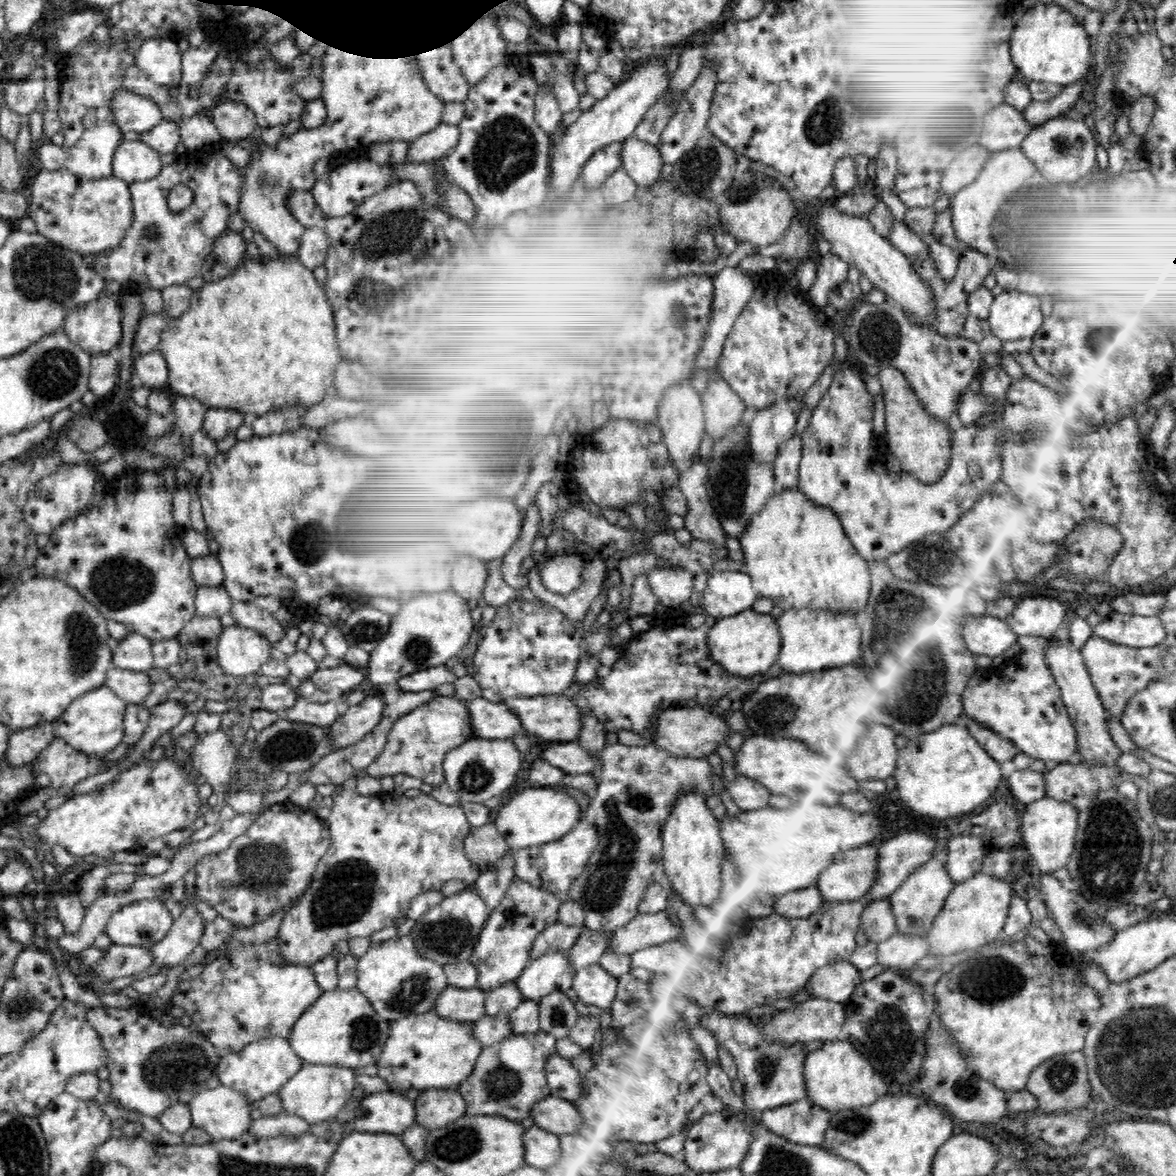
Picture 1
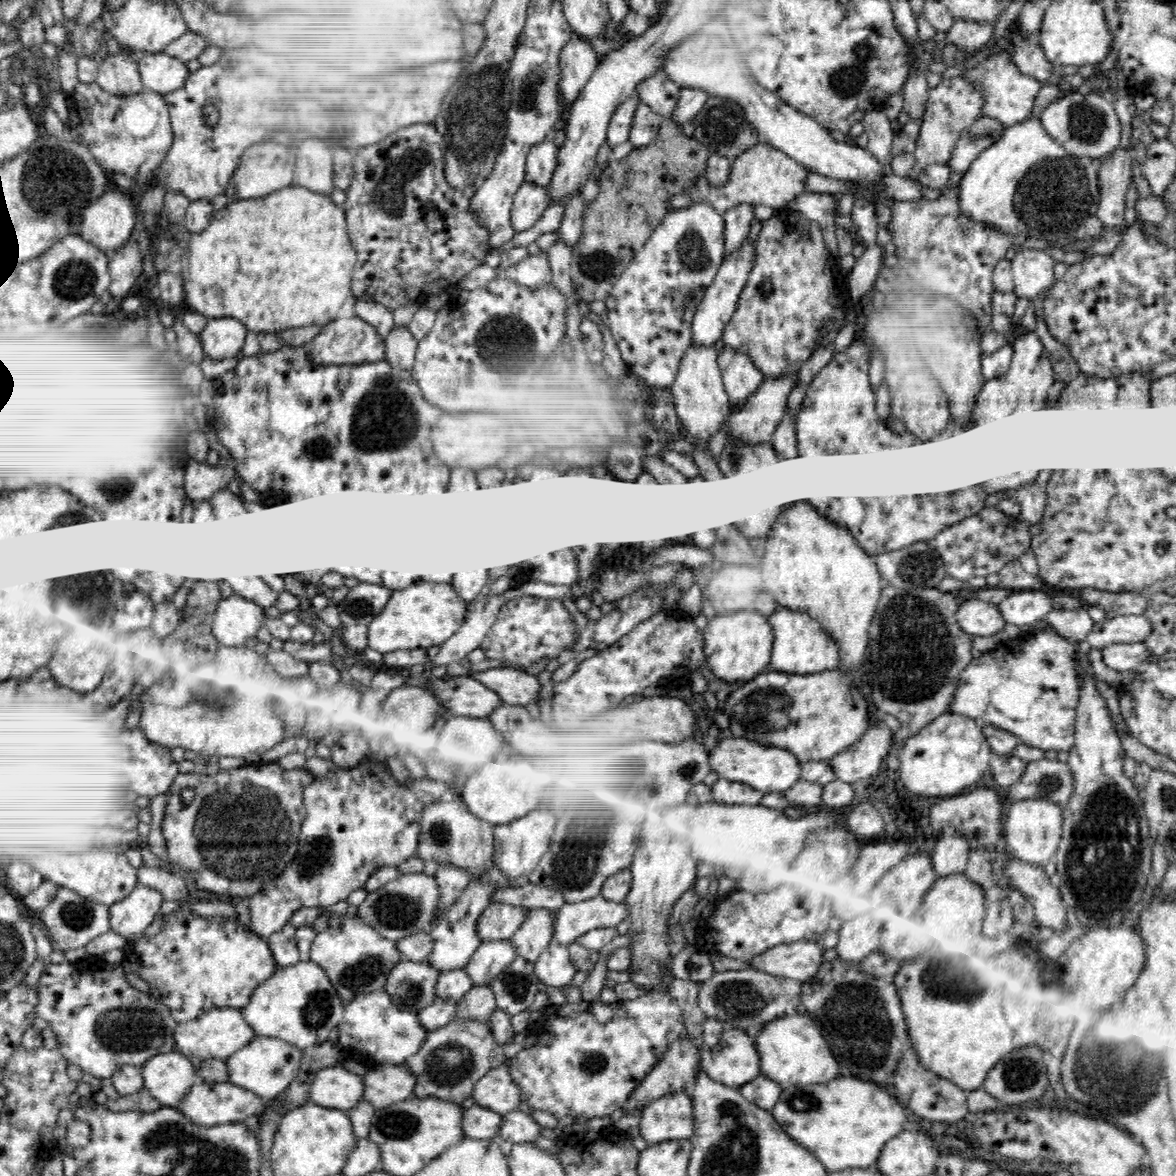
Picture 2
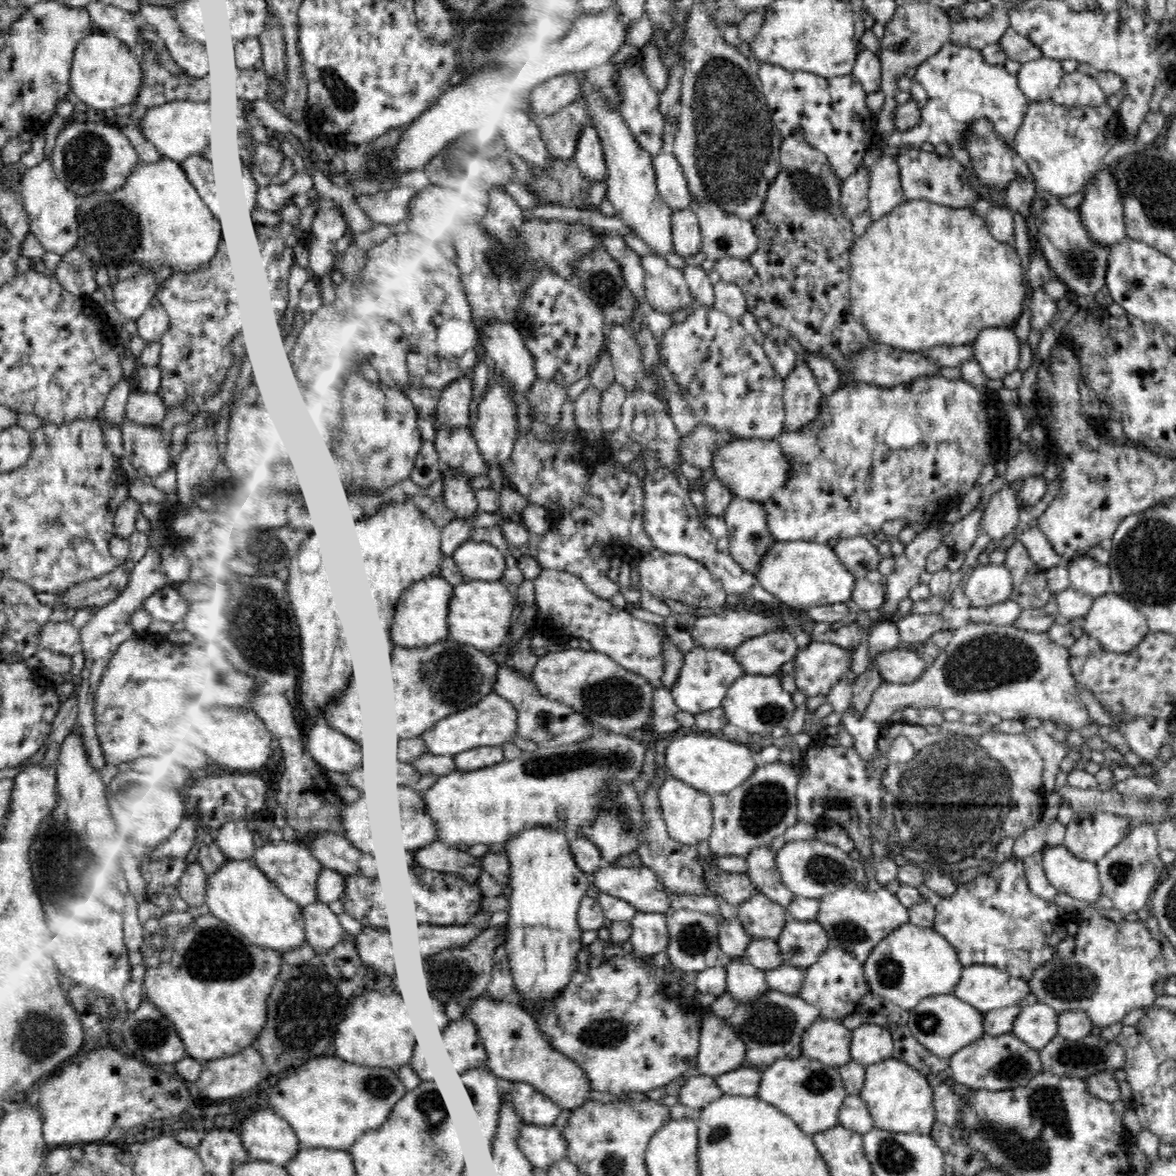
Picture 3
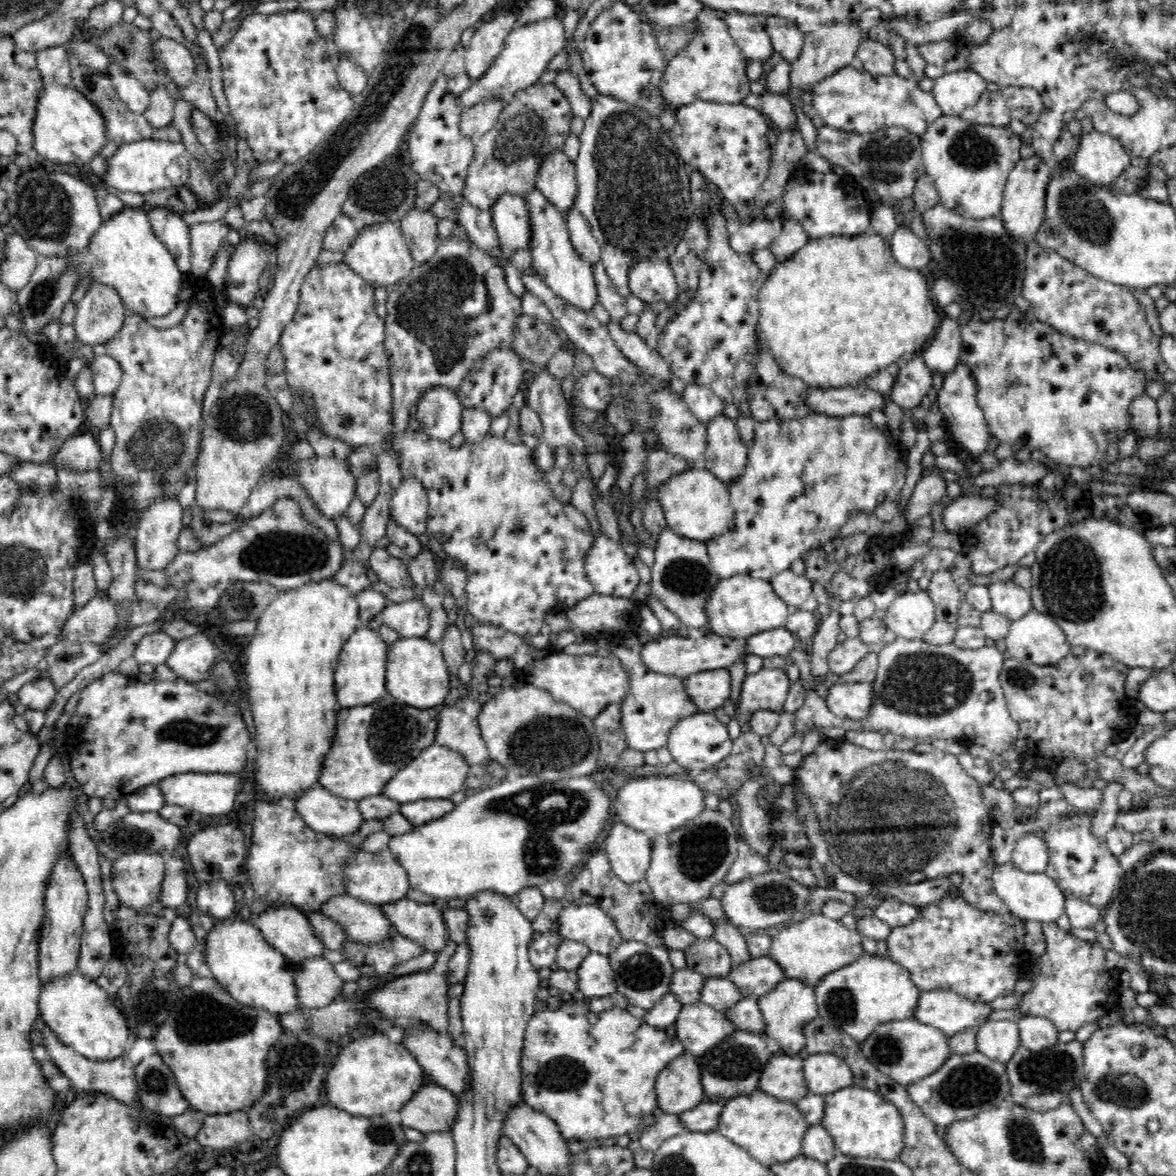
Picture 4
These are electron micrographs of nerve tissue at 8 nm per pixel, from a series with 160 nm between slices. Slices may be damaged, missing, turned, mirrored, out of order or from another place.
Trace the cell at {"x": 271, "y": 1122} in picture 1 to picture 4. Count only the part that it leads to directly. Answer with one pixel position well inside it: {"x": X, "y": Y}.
{"x": 967, "y": 1084}

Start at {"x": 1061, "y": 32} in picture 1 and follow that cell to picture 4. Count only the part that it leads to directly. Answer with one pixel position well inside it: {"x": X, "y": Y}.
{"x": 69, "y": 129}

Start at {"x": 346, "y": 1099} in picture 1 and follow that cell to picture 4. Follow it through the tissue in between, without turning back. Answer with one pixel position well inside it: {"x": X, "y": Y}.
{"x": 905, "y": 1050}

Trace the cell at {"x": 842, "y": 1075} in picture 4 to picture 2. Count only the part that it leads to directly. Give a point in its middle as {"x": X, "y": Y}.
{"x": 334, "y": 1088}

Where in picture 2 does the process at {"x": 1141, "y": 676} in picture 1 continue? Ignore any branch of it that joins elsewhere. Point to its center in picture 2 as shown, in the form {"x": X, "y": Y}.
{"x": 1126, "y": 657}

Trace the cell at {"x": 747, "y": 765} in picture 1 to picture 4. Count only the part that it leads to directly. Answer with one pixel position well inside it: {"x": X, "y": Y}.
{"x": 438, "y": 772}

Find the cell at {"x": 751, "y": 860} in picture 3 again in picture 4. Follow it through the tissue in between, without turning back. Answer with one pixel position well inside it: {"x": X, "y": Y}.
{"x": 726, "y": 933}

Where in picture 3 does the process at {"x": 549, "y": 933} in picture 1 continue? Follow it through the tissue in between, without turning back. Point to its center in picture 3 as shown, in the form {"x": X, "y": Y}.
{"x": 735, "y": 889}

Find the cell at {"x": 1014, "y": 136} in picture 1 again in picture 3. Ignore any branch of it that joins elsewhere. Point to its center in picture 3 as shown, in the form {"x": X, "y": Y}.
{"x": 180, "y": 129}

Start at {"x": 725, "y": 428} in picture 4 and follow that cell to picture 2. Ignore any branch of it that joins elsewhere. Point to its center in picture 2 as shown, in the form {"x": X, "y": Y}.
{"x": 400, "y": 347}

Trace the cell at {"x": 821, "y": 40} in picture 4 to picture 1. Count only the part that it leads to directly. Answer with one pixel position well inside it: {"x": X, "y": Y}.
{"x": 233, "y": 121}

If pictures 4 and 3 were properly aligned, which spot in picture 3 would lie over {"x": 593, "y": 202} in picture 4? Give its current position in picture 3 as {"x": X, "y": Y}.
{"x": 689, "y": 166}

